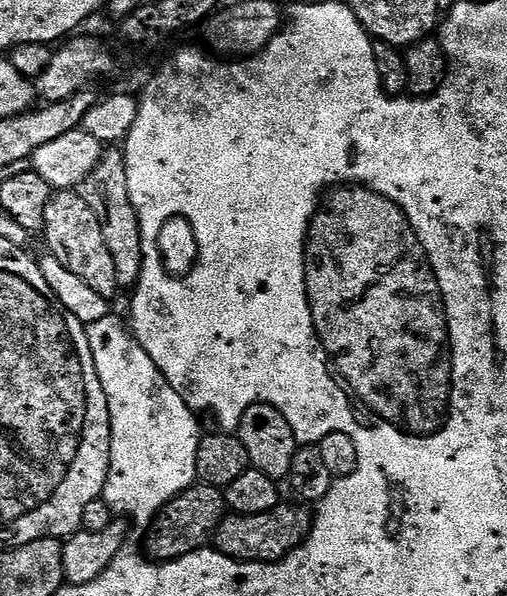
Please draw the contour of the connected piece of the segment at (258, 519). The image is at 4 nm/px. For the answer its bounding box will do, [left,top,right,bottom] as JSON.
[213,502,312,564]

